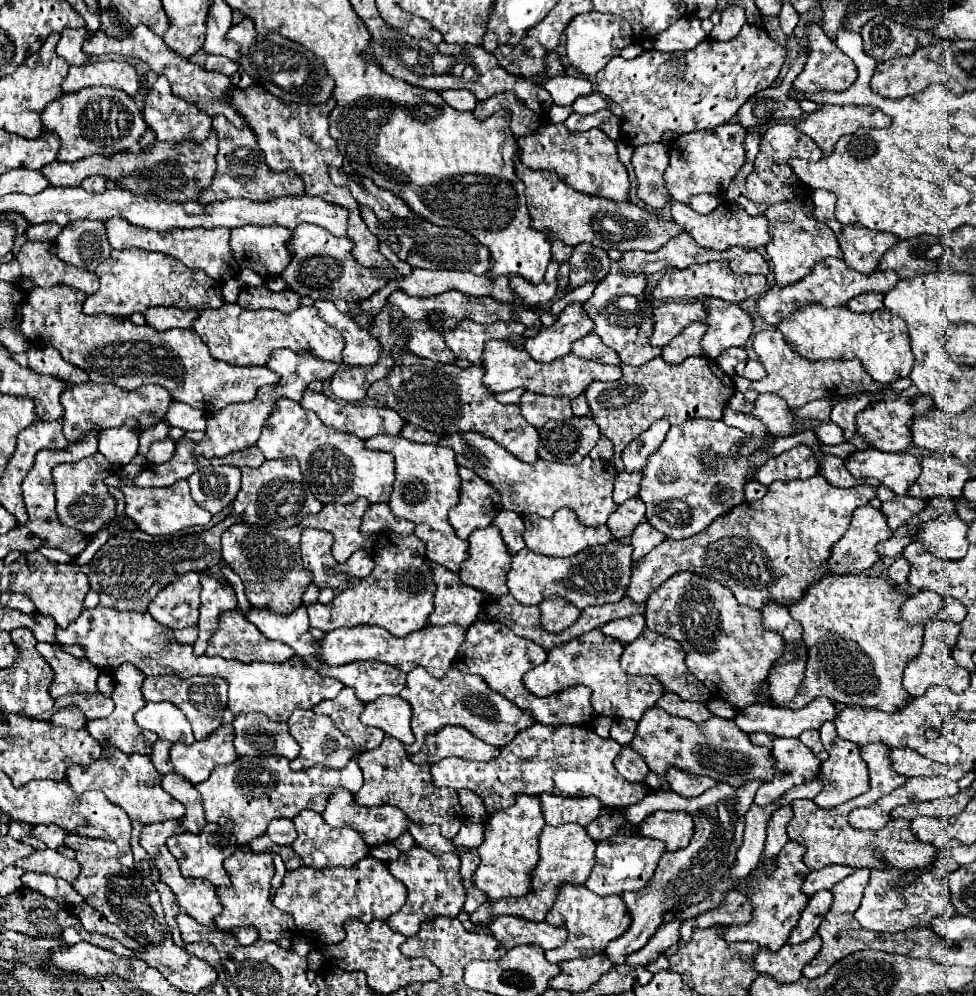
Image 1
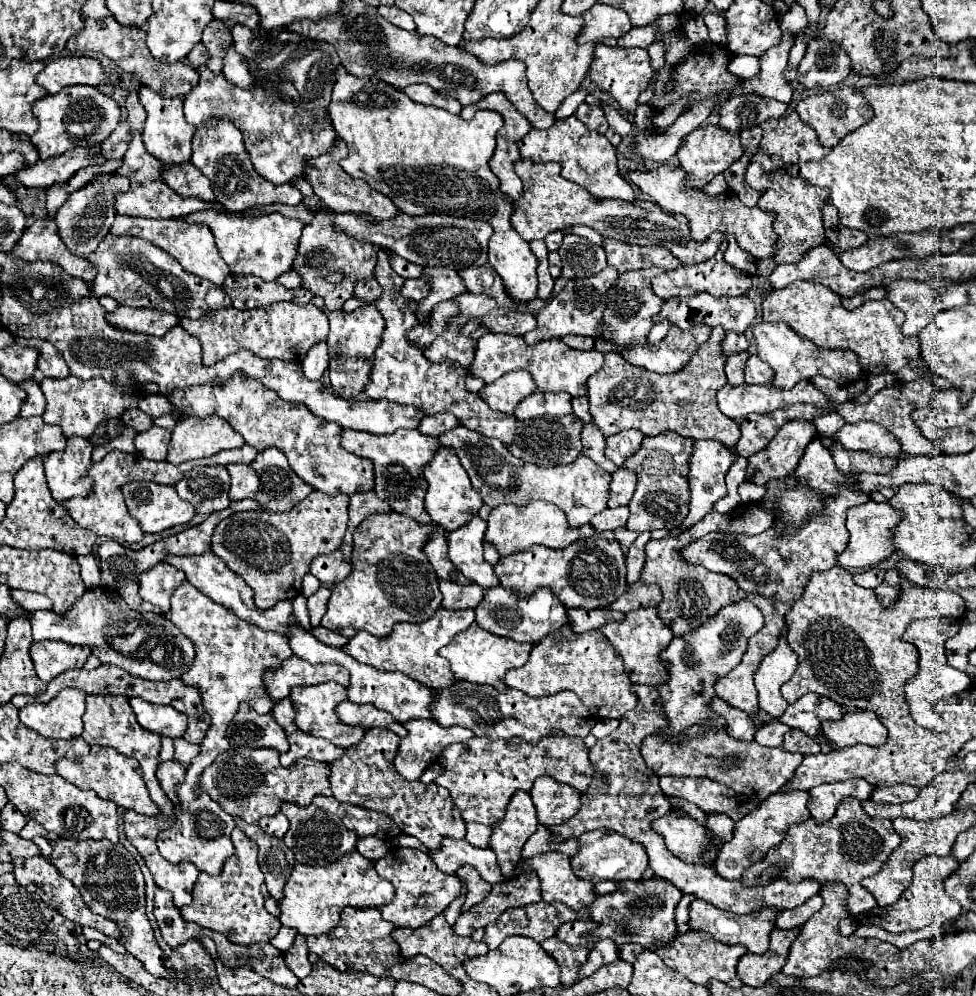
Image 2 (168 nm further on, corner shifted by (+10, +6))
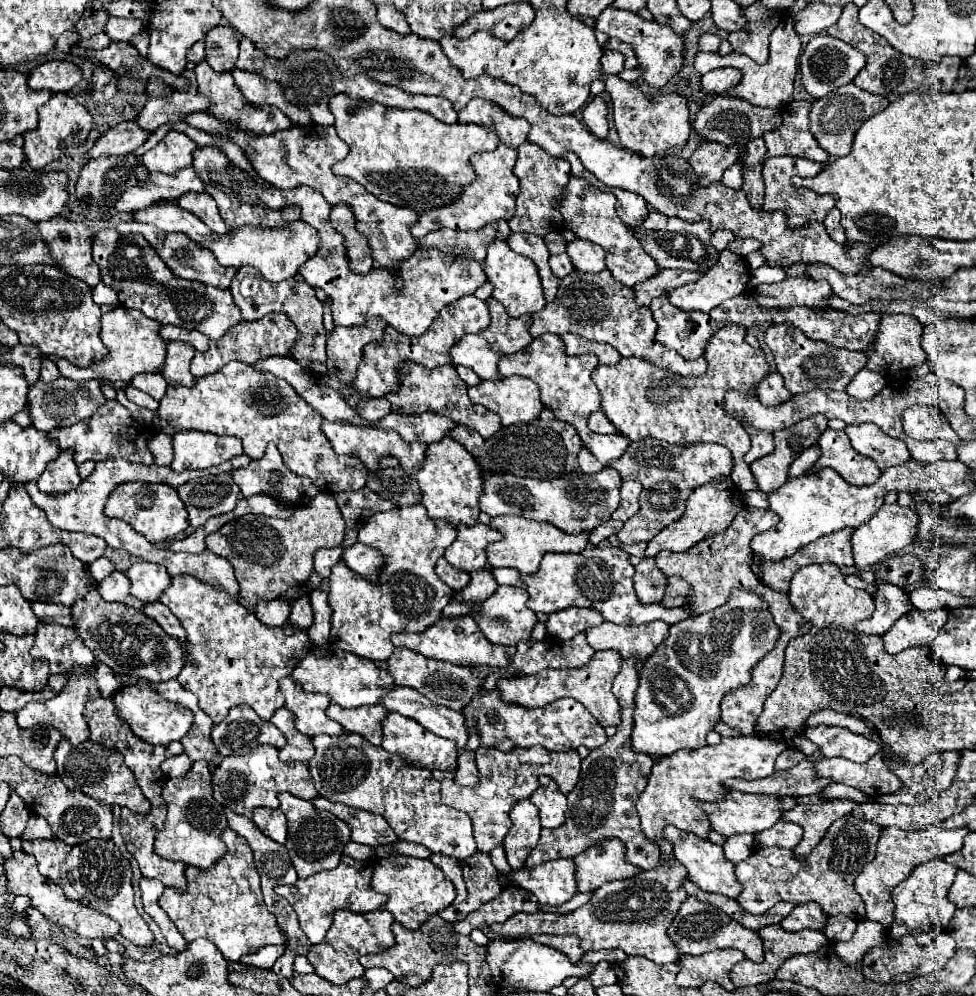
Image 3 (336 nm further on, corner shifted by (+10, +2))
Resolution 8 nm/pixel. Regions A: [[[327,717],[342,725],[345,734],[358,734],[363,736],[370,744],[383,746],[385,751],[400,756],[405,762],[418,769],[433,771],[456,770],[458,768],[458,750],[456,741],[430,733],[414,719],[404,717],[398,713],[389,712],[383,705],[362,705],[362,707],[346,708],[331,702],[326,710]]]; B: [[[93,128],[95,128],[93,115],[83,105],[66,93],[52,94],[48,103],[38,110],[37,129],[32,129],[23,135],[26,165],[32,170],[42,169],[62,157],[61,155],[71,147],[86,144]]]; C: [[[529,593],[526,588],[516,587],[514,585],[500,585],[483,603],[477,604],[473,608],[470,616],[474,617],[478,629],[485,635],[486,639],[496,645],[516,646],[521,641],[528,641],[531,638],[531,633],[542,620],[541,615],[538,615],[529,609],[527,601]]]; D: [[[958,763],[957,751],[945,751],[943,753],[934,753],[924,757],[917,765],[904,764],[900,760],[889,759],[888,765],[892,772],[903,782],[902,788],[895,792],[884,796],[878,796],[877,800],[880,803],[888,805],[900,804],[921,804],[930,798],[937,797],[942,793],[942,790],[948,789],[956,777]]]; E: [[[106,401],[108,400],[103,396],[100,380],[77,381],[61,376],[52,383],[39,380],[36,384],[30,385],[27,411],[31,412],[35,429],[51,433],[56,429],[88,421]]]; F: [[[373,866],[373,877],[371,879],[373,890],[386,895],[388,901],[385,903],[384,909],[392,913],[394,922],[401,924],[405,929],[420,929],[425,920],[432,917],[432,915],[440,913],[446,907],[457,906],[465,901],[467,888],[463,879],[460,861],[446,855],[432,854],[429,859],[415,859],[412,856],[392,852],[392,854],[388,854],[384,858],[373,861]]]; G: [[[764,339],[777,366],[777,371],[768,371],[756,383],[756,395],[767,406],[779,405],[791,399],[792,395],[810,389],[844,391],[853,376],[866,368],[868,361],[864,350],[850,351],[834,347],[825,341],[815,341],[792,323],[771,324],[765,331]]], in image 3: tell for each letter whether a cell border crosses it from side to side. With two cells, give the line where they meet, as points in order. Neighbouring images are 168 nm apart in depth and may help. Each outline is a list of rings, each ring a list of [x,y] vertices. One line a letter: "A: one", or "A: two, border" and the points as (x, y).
A: two, border (389, 712), (382, 721), (382, 745)
B: one
C: one
D: one
E: one
F: two, border (427, 859), (450, 880), (455, 888), (455, 895), (451, 901), (452, 905)
G: two, border (777, 370), (783, 385), (792, 394)

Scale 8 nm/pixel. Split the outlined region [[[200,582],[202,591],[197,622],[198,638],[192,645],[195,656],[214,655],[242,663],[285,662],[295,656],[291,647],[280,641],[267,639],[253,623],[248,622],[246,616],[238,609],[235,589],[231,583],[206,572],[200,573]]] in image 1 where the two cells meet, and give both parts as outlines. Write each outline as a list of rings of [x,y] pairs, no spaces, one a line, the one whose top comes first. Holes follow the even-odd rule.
[[[202,572],[200,582],[202,591],[197,622],[198,638],[192,645],[195,656],[201,656],[207,650],[209,639],[218,629],[220,616],[238,610],[235,589],[227,580]]]
[[[241,610],[229,611],[223,613],[219,619],[219,626],[215,634],[209,639],[207,650],[204,653],[208,656],[224,657],[224,659],[235,659],[242,663],[258,662],[285,662],[295,656],[291,647],[281,643],[267,639],[253,623],[248,622]]]

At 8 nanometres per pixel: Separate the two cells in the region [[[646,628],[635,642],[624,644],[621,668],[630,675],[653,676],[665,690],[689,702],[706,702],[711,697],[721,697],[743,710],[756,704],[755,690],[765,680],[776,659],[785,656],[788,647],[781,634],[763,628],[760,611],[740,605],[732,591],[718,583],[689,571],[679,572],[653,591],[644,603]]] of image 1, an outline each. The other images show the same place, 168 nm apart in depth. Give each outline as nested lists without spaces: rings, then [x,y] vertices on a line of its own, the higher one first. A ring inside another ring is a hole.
[[[689,571],[676,573],[667,579],[653,591],[644,606],[646,628],[678,641],[686,651],[686,665],[691,673],[711,691],[713,697],[725,699],[737,710],[756,704],[755,690],[765,680],[776,659],[786,655],[783,649],[788,649],[781,634],[763,628],[760,611],[740,605],[732,591],[722,583],[691,574]]]
[[[645,628],[643,634],[635,639],[635,642],[624,644],[623,655],[621,656],[621,668],[630,675],[653,676],[659,679],[665,690],[679,695],[683,700],[689,702],[706,702],[713,697],[711,691],[703,683],[699,682],[686,665],[686,651],[683,650],[678,641],[670,639],[669,636],[661,635],[656,631]]]

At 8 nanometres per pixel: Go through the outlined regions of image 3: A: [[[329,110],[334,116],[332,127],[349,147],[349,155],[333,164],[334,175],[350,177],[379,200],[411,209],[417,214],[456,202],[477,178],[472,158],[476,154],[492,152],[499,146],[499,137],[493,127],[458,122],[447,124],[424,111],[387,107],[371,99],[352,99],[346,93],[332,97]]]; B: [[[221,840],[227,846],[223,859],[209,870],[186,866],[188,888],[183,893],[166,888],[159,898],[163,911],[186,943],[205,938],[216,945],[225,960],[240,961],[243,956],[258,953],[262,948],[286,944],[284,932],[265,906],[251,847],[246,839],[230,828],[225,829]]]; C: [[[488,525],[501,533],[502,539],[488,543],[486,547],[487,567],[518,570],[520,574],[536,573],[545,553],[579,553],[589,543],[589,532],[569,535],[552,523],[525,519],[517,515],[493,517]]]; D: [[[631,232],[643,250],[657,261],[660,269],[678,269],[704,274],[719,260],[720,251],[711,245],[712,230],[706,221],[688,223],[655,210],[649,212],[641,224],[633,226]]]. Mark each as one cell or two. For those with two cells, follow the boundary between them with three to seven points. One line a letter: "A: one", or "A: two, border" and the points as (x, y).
A: one
B: one
C: one
D: one

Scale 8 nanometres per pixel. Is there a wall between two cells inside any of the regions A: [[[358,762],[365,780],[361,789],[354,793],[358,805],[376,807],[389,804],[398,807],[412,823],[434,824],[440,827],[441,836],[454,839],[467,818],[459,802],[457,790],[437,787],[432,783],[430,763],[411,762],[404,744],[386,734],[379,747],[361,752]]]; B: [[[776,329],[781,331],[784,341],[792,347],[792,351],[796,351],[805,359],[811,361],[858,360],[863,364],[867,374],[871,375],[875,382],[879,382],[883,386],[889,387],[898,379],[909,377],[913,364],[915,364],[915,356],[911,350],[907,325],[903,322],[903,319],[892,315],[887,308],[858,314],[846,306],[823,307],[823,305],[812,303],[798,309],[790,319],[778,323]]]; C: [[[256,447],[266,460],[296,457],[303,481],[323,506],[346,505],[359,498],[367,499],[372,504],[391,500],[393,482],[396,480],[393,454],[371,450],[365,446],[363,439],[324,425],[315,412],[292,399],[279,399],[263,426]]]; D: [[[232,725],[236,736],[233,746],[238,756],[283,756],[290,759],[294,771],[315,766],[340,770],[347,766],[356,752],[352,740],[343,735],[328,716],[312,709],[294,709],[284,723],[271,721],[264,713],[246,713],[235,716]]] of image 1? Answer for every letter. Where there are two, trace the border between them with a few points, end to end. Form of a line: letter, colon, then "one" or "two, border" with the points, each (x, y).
A: one
B: one
C: one
D: two, border (286, 722), (288, 732), (299, 747), (296, 756), (290, 760)

